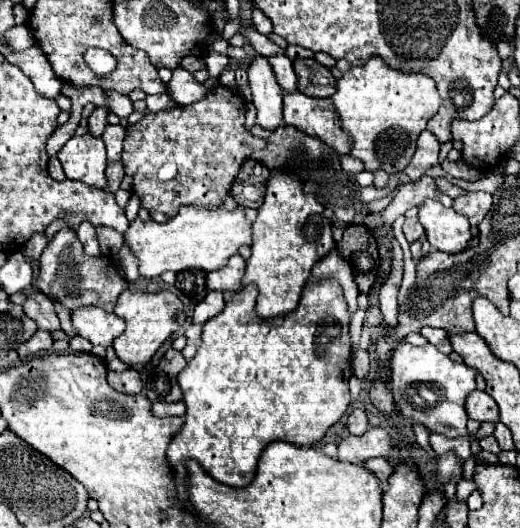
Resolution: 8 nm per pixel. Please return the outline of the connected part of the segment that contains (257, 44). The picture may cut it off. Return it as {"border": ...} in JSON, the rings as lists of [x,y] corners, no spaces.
{"border":[[[242,20],[238,32],[248,39],[257,54],[264,57],[269,57],[275,54],[285,54],[285,51],[275,43],[271,42],[267,36],[260,34],[255,29],[244,26]]]}

